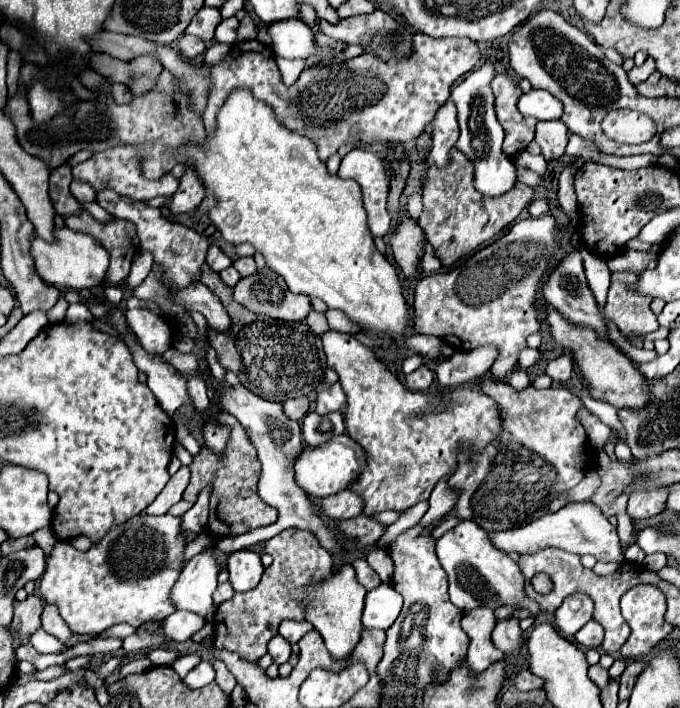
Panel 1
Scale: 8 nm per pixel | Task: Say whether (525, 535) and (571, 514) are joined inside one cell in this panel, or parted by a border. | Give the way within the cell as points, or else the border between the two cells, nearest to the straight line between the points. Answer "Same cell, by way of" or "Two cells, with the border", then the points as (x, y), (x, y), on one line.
Same cell, by way of (548, 529)

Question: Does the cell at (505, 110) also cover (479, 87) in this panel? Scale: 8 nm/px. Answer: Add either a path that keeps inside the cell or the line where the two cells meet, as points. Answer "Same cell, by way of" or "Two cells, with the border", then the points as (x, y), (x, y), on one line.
Two cells, with the border (497, 74), (492, 79), (490, 87), (492, 88), (494, 98), (496, 117), (505, 133), (502, 151), (511, 158)

